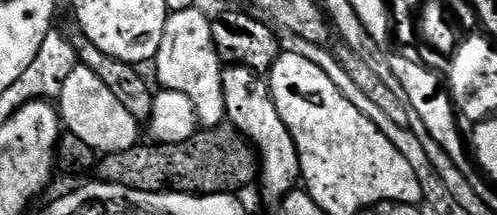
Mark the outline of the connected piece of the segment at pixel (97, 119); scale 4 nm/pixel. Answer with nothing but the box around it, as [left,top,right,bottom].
[58,66,142,153]

